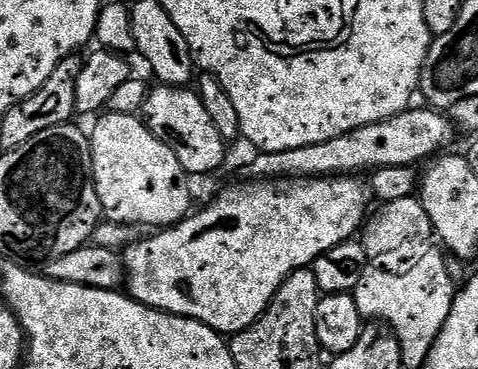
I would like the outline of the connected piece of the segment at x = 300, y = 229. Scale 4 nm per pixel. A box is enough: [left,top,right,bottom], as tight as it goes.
[122,176,369,336]

